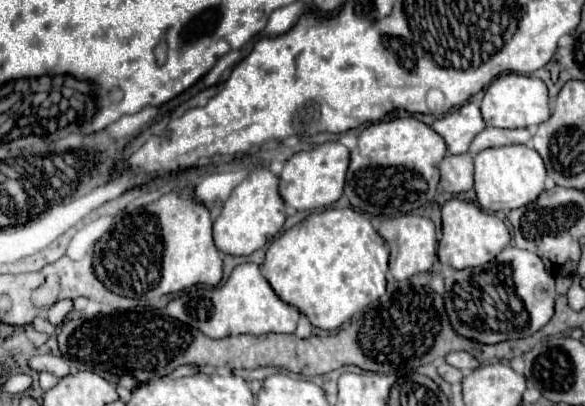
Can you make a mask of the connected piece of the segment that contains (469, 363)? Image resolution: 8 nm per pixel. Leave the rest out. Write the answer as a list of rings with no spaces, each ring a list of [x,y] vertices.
[[[453,351],[453,353],[449,353],[447,355],[447,363],[457,367],[457,369],[461,369],[461,371],[465,371],[465,369],[473,371],[473,369],[479,367],[479,361],[467,351]]]

